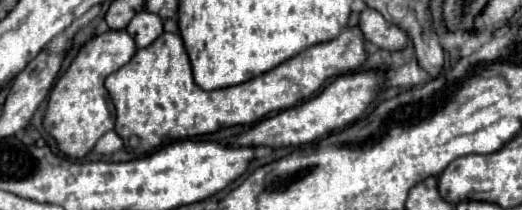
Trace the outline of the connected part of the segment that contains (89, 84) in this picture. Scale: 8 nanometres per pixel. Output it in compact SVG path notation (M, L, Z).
M108 30L86 42L78 50L68 70L54 84L42 126L56 140L60 152L64 152L68 158L84 158L94 148L98 138L114 128L114 118L108 110L108 92L104 88L104 78L122 68L134 56L134 52L136 44L128 32Z

